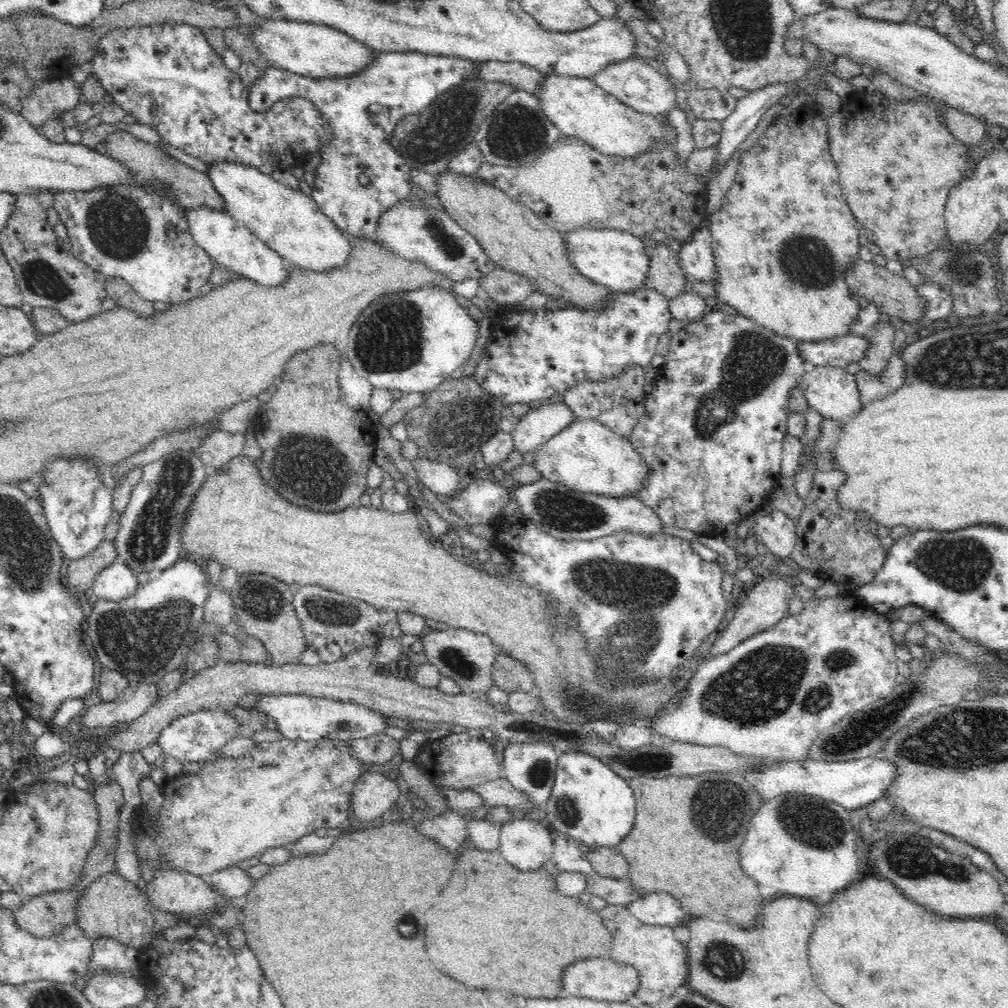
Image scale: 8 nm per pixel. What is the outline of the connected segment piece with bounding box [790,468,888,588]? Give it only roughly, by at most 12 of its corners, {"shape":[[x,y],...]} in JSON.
{"shape":[[841,470],[814,473],[790,558],[864,586],[887,550],[867,512],[844,510]]}

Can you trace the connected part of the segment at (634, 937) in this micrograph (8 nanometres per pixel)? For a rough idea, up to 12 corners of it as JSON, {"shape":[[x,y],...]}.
{"shape":[[622,905],[597,910],[608,957],[639,972],[635,1003],[654,1007],[686,985],[686,948],[668,926]]}

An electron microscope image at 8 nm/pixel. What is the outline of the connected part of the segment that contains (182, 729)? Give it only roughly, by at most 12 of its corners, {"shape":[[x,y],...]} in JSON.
{"shape":[[230,712],[180,716],[158,737],[164,756],[203,764],[238,737]]}

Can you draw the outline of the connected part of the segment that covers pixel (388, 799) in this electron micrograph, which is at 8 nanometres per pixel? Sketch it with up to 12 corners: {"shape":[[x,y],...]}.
{"shape":[[366,772],[351,807],[363,826],[396,809],[398,785]]}

